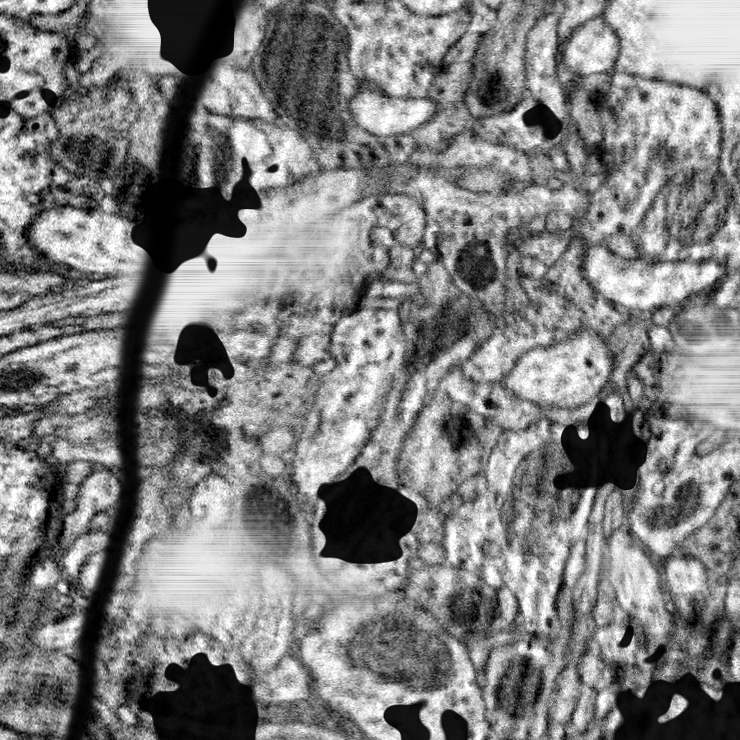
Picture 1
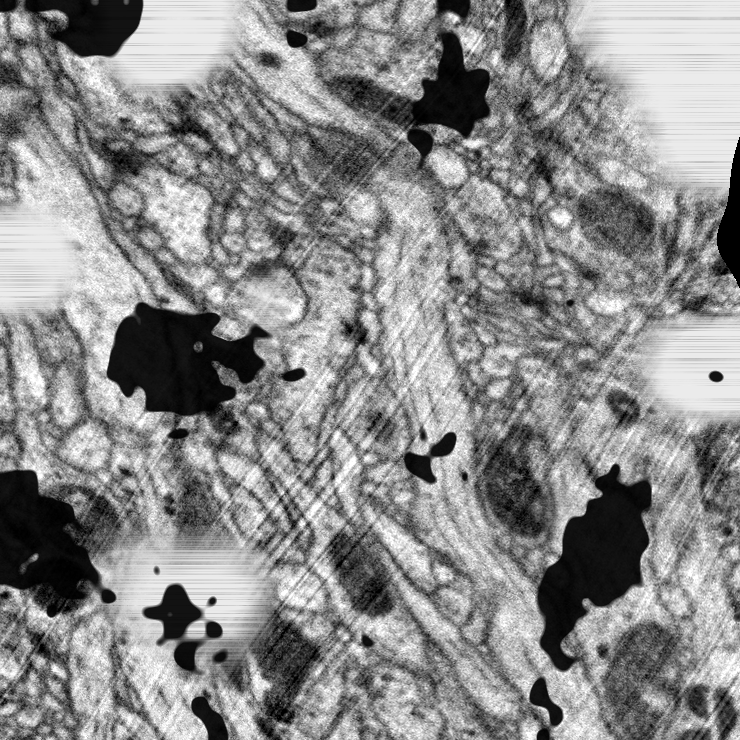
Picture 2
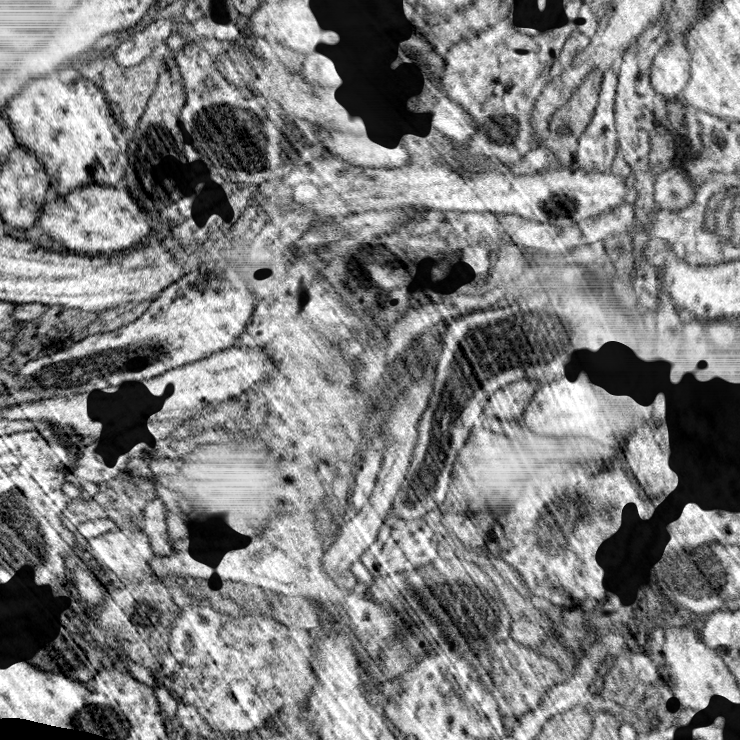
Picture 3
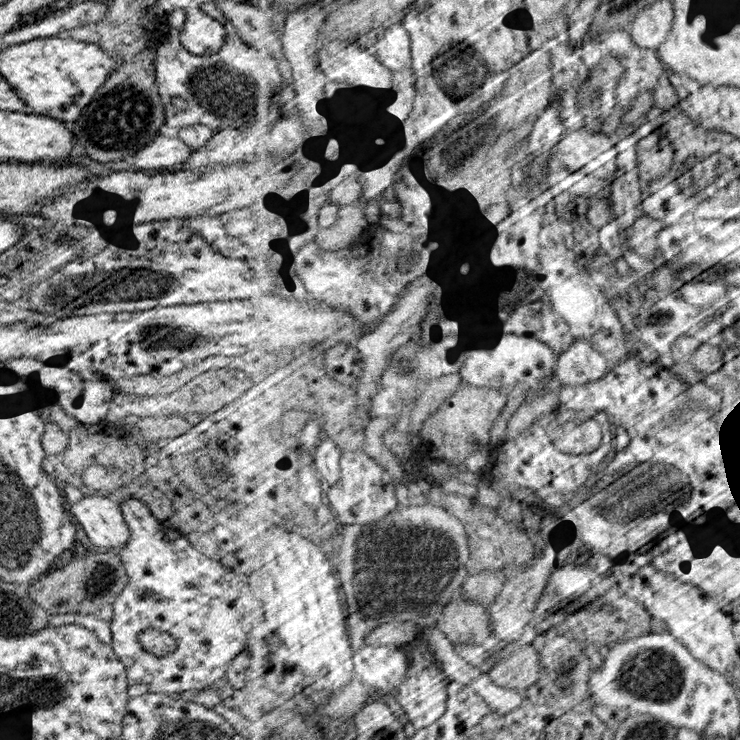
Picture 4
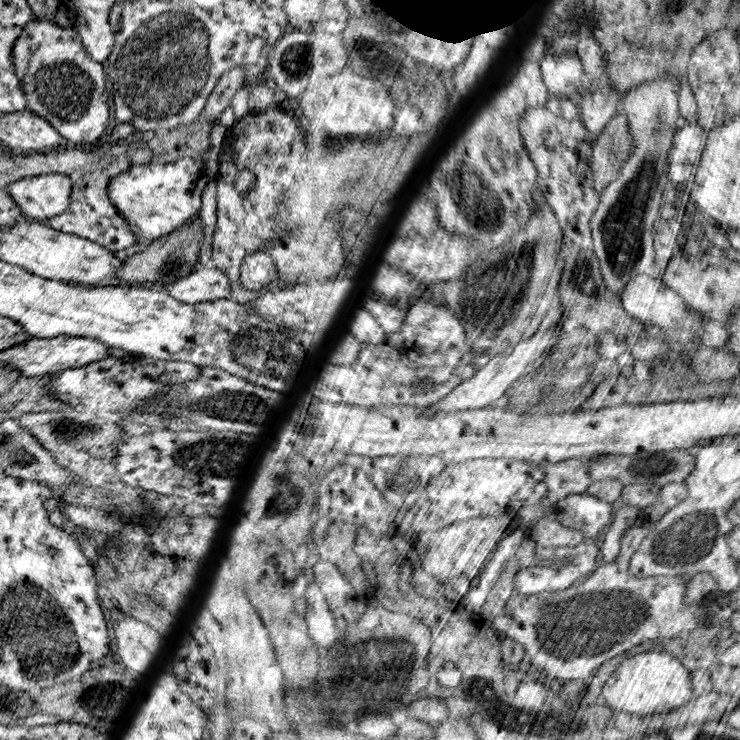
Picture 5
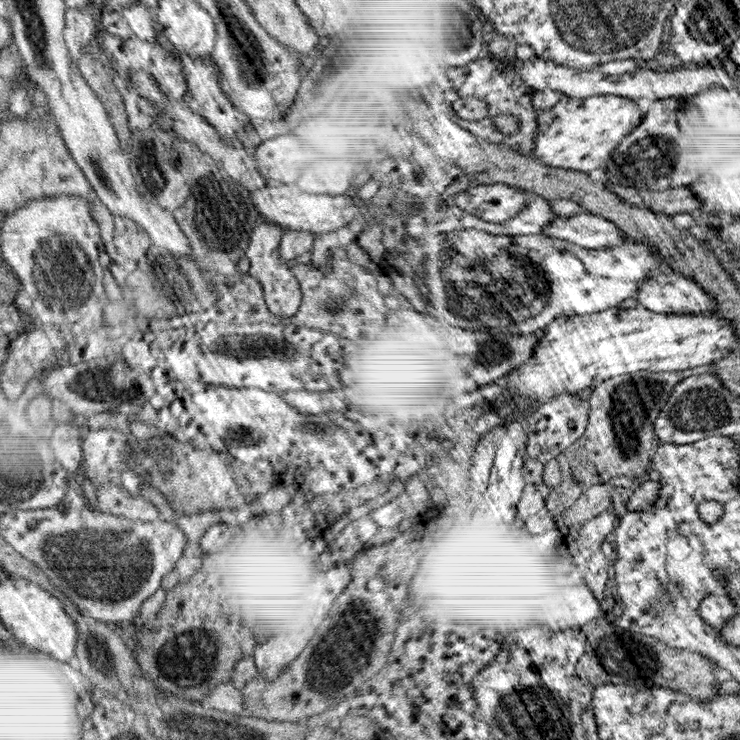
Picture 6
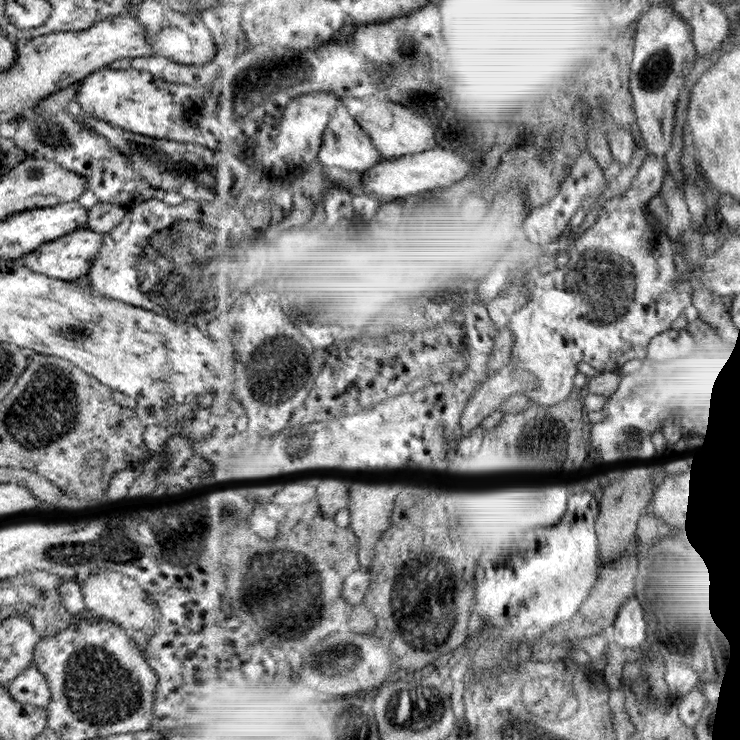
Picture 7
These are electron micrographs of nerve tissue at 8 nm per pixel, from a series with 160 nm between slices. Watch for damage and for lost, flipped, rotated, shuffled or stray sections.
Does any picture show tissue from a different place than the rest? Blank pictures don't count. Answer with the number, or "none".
2

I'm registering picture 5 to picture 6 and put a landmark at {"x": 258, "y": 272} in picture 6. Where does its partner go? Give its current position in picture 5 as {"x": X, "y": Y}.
{"x": 446, "y": 358}

